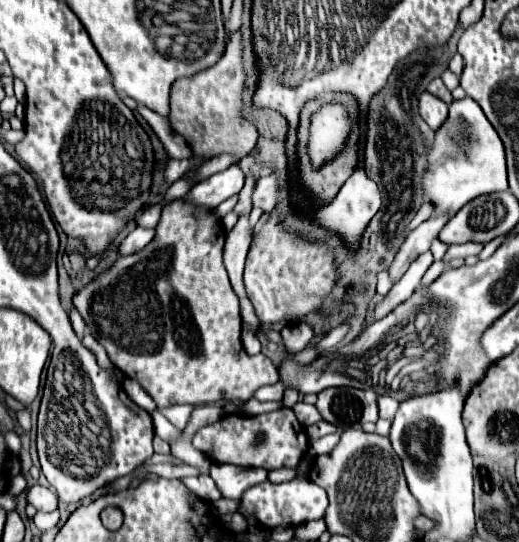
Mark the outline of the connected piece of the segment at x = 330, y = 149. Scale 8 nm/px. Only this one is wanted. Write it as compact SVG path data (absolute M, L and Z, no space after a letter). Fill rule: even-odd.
M327 105L313 115L311 139L309 139L307 151L315 169L323 163L323 157L331 157L337 153L335 143L337 141L343 143L349 129L351 129L351 123L349 123L347 111L341 105Z

